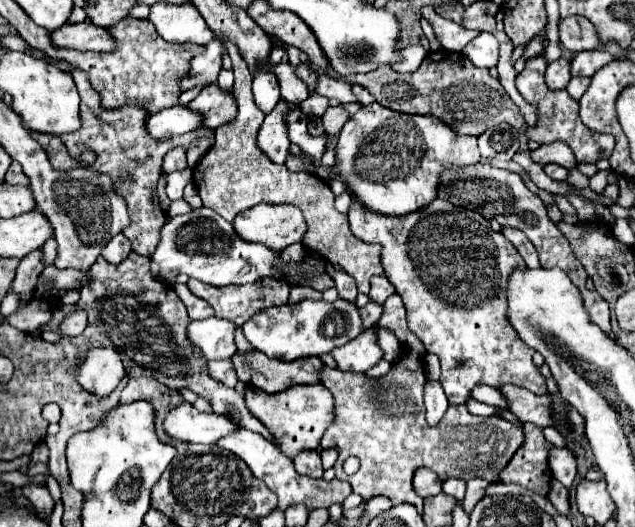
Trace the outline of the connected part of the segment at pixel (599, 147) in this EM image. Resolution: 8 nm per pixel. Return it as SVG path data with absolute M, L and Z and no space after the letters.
M537 56L537 58L527 60L523 72L519 72L515 78L515 86L521 92L521 96L537 108L537 124L527 126L525 130L527 140L533 140L537 144L549 144L555 140L563 140L573 150L577 162L597 162L599 158L607 158L615 146L613 136L595 136L595 132L585 128L585 124L581 124L579 120L579 102L573 100L567 94L567 90L549 90L545 84L541 84L541 70L545 68L547 68L545 58Z

